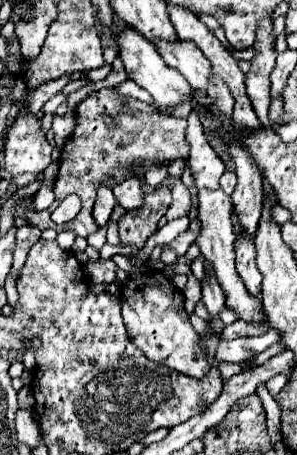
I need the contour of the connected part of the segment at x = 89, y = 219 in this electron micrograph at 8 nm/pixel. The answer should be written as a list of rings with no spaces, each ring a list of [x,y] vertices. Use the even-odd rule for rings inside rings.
[[[99,89],[95,93],[91,93],[87,99],[83,99],[77,107],[77,127],[73,131],[73,135],[65,141],[63,149],[61,149],[61,157],[59,157],[59,173],[57,173],[57,179],[53,183],[53,193],[55,193],[55,199],[65,199],[69,193],[77,193],[83,201],[83,207],[79,211],[79,215],[65,223],[65,225],[55,225],[51,221],[51,211],[55,209],[55,205],[51,209],[45,209],[45,211],[35,211],[35,197],[31,197],[31,205],[27,207],[27,215],[25,219],[39,227],[39,229],[55,229],[55,231],[75,231],[79,237],[89,237],[93,235],[99,227],[93,219],[93,203],[97,199],[97,189],[101,185],[107,185],[107,187],[115,187],[117,183],[125,181],[125,179],[131,179],[131,177],[141,177],[145,175],[151,167],[155,165],[167,165],[171,161],[185,161],[189,157],[189,145],[185,141],[185,129],[187,129],[187,119],[177,119],[177,117],[169,117],[169,115],[163,115],[159,113],[155,107],[151,105],[145,105],[137,99],[129,99],[129,97],[123,97],[119,93],[115,93],[113,89]]]

